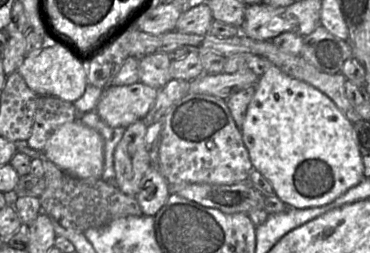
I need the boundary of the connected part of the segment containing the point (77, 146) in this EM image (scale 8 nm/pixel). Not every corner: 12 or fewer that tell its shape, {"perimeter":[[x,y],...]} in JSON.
{"perimeter":[[76,119],[43,157],[76,178],[101,179],[104,141]]}

